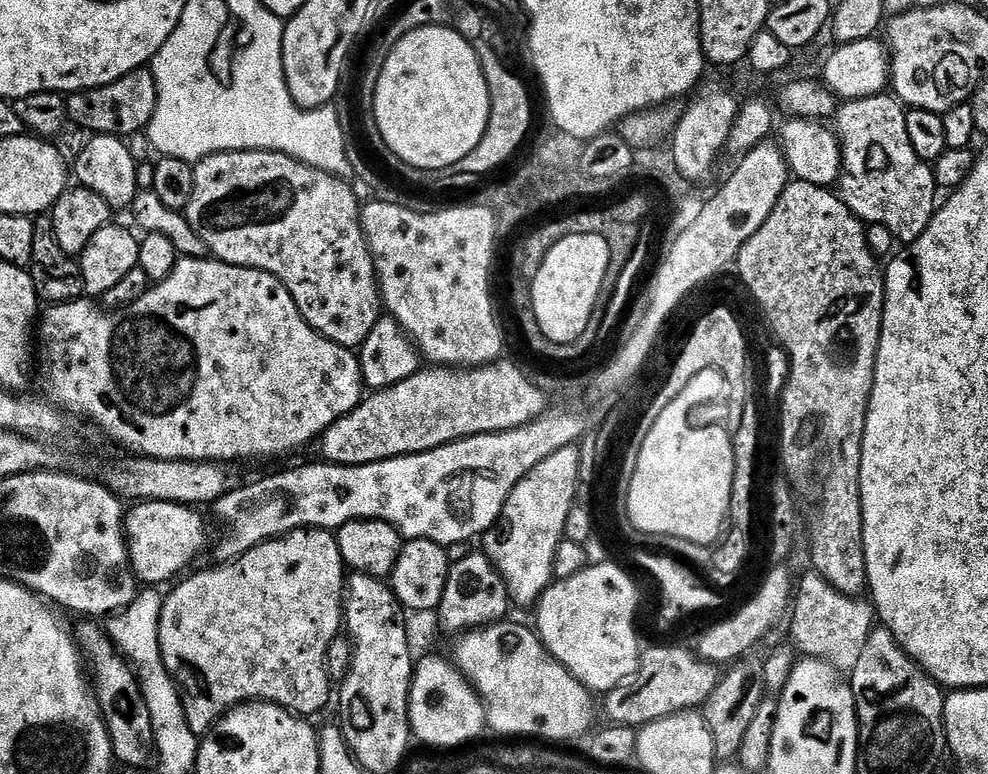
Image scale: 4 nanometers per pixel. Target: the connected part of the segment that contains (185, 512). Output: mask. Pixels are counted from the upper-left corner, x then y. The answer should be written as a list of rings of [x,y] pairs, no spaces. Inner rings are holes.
[[[146,500],[127,509],[124,530],[128,559],[141,585],[163,586],[167,580],[175,581],[180,576],[179,572],[203,550],[208,532],[204,529],[203,518],[196,512],[199,511],[195,507],[186,504],[157,500]],[[164,528],[168,528],[168,532],[164,532]]]

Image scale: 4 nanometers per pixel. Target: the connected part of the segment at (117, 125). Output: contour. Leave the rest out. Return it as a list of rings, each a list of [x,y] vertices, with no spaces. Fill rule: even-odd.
[[[148,66],[118,78],[113,84],[101,88],[89,88],[86,92],[74,92],[67,97],[69,121],[85,128],[88,134],[129,138],[135,132],[143,133],[156,109],[156,82]]]

